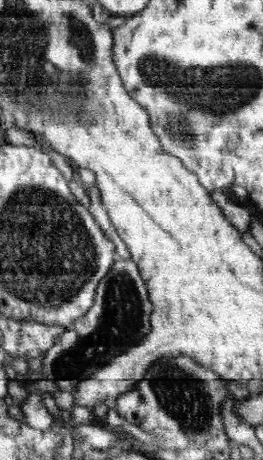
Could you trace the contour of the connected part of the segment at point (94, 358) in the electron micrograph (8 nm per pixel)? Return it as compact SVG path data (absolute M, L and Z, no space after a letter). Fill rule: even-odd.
M118 257L110 275L100 283L96 303L86 317L76 321L74 329L62 333L56 345L44 355L40 367L40 379L52 381L58 391L76 395L76 389L82 381L94 379L102 365L142 343L148 333L152 333L152 315L154 301L150 297L150 289L138 263L122 261Z

